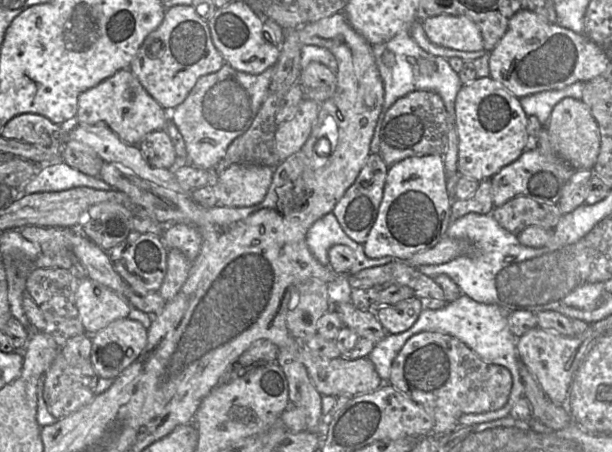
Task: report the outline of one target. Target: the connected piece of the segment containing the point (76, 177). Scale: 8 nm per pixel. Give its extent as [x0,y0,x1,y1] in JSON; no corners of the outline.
[17,162,113,199]

